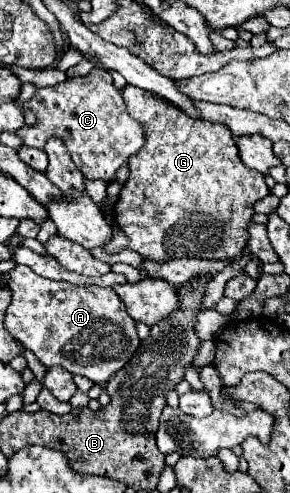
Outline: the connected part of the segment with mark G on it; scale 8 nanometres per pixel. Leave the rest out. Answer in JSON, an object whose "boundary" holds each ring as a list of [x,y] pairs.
{"boundary":[[[125,86],[123,98],[129,114],[145,126],[145,146],[129,158],[131,176],[123,184],[121,196],[115,204],[115,218],[123,232],[129,236],[129,248],[143,258],[167,262],[169,258],[207,258],[207,260],[233,260],[247,246],[247,226],[253,218],[253,204],[269,194],[261,174],[249,170],[237,152],[231,130],[225,124],[211,124],[189,118],[181,108],[167,104],[161,96]]]}

